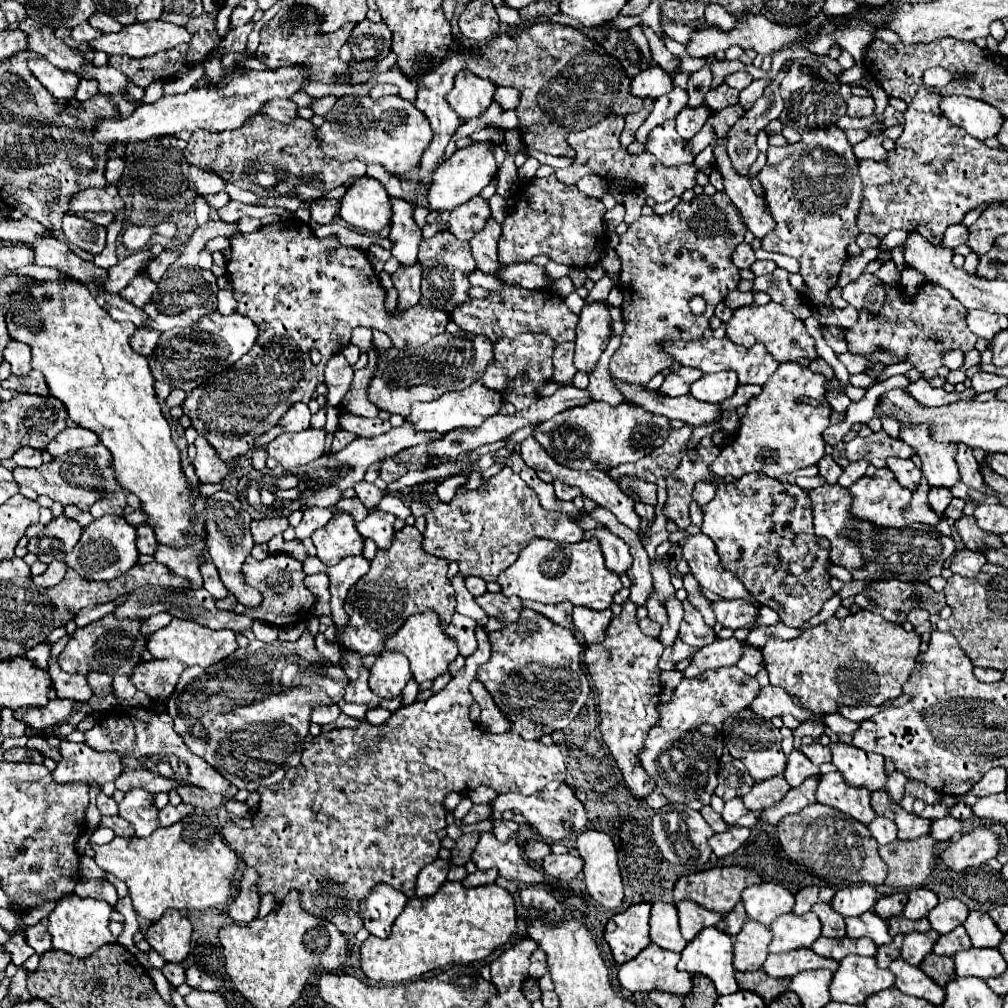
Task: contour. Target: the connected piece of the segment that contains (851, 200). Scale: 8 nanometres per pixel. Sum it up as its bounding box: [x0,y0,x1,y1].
[758,126,862,304]

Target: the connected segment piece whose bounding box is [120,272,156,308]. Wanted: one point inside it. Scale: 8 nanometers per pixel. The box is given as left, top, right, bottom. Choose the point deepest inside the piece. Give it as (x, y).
(141, 289)

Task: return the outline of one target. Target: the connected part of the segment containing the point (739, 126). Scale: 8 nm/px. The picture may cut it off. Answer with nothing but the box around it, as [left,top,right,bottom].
[728,66,787,176]

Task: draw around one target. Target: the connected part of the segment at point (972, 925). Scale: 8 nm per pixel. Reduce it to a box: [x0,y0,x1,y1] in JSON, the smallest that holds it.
[964,910,1002,948]

